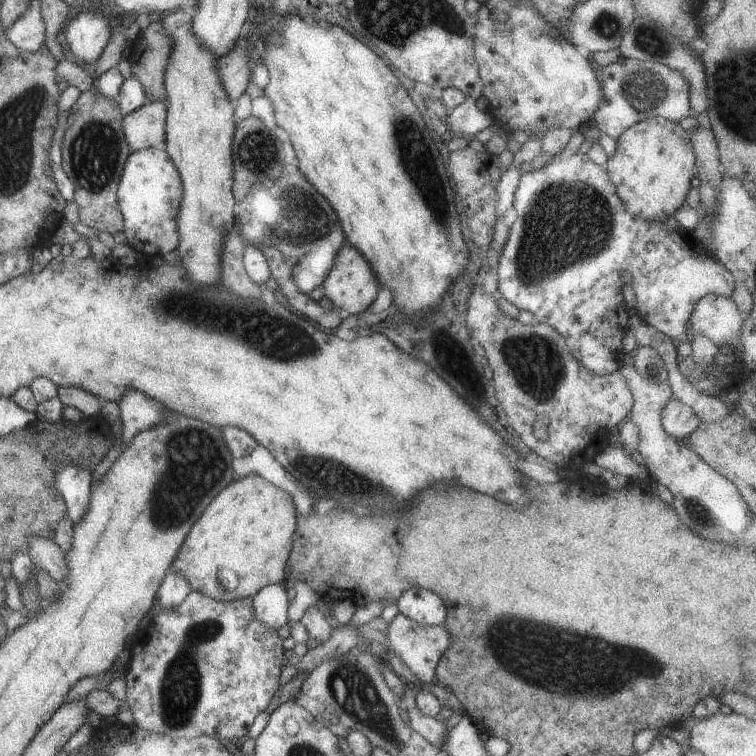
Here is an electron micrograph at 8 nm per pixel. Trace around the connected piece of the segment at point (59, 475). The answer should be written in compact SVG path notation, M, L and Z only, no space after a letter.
M61 464L55 472L55 490L63 496L67 508L67 518L77 522L87 510L91 472L73 464Z

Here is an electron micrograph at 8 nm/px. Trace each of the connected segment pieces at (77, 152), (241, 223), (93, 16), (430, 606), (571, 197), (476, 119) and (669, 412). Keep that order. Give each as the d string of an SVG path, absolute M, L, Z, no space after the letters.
M91 87L79 95L71 105L64 128L61 142L61 166L65 176L74 186L74 202L78 206L78 222L89 226L95 233L108 232L111 235L121 233L124 229L122 215L119 212L118 198L116 195L119 178L130 150L121 132L122 114L119 112L118 103L105 98L97 87Z
M283 165L283 172L277 180L263 180L255 182L245 193L245 198L235 204L235 230L248 244L265 244L276 248L282 256L293 260L291 274L297 290L306 295L316 286L323 285L324 278L329 268L335 262L337 250L346 243L339 219L335 211L311 183L303 176L303 173L294 165Z
M98 10L72 13L63 34L76 60L93 64L101 56L111 34L108 21Z
M411 587L394 602L399 613L421 626L444 626L447 612L437 594L427 589Z
M573 131L567 146L551 156L545 166L520 174L512 204L516 218L508 228L506 243L495 270L497 290L505 300L520 311L531 312L534 322L554 328L564 338L571 356L583 368L603 376L617 372L625 354L622 338L628 324L621 291L624 271L632 276L635 310L641 322L659 330L674 343L689 341L687 322L695 302L705 294L730 297L736 279L673 217L665 222L651 222L629 214L606 169L578 152L577 147L584 137L584 132Z
M465 96L465 100L455 106L446 116L448 136L460 136L465 139L475 137L483 128L492 126L492 117L489 113L483 113L475 106L471 96Z
M672 397L662 408L660 423L667 434L676 439L684 440L699 426L700 422L689 406L685 406L683 402Z

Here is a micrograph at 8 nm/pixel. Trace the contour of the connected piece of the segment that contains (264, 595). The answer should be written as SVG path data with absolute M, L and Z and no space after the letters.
M279 583L264 586L252 596L255 618L273 630L284 626L287 619L286 588Z

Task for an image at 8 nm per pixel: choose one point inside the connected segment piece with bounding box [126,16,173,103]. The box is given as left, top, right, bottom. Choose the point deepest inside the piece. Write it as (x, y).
(148, 54)

